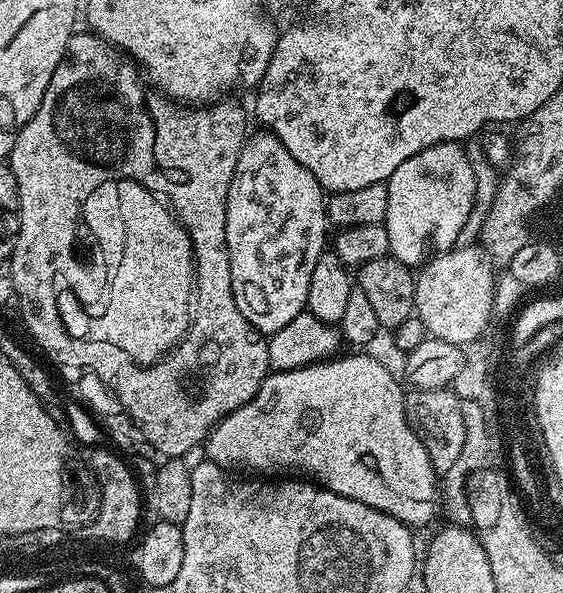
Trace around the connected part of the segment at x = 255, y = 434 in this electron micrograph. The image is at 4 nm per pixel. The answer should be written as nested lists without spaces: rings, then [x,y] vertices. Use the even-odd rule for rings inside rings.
[[[352,353],[356,355],[344,355],[325,359],[322,363],[311,363],[298,369],[289,371],[272,371],[258,393],[244,407],[234,409],[234,413],[227,415],[225,419],[212,432],[206,440],[208,447],[207,462],[216,463],[229,473],[244,473],[244,470],[253,471],[256,477],[299,477],[304,481],[311,481],[327,491],[338,493],[342,497],[350,497],[354,501],[362,501],[362,505],[370,505],[390,517],[394,517],[400,523],[413,529],[424,529],[427,523],[436,519],[436,514],[442,511],[442,491],[438,486],[438,472],[432,467],[432,458],[426,449],[423,438],[418,434],[404,408],[405,388],[400,388],[398,380],[392,376],[392,371],[384,363],[379,363],[368,353]]]

